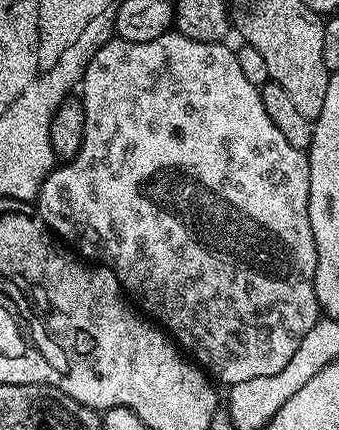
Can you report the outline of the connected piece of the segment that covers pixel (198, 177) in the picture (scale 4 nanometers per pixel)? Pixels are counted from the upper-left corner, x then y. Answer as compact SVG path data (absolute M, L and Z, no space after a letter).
M173 29L156 37L156 41L133 43L111 38L92 57L82 75L80 98L84 109L84 141L80 153L55 166L43 181L36 200L38 215L63 244L73 248L83 260L107 267L118 278L123 292L128 293L155 324L165 328L179 348L211 380L222 385L249 381L252 377L269 377L284 369L292 353L300 349L304 333L308 333L320 317L314 292L316 241L312 237L312 221L308 221L309 154L292 149L292 145L284 141L280 129L276 129L268 118L261 90L244 78L237 50L226 46L225 42L192 41Z

